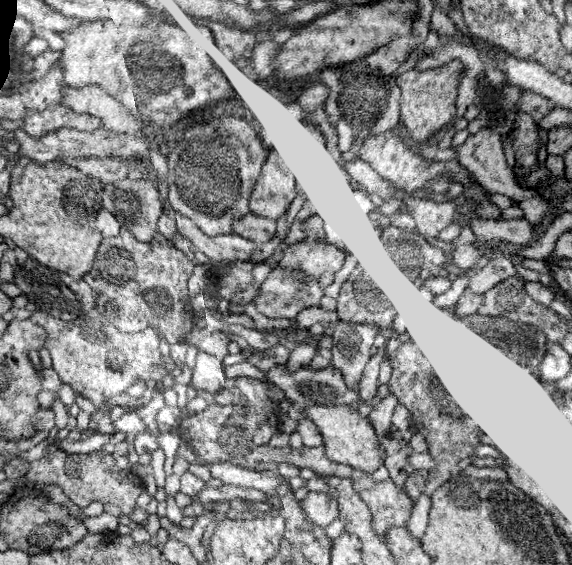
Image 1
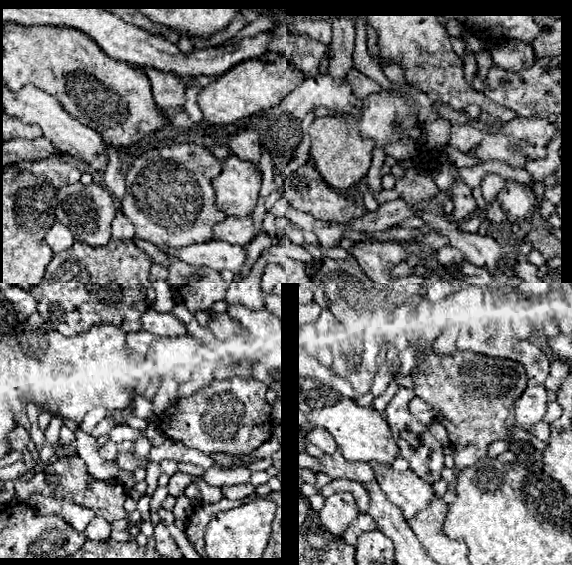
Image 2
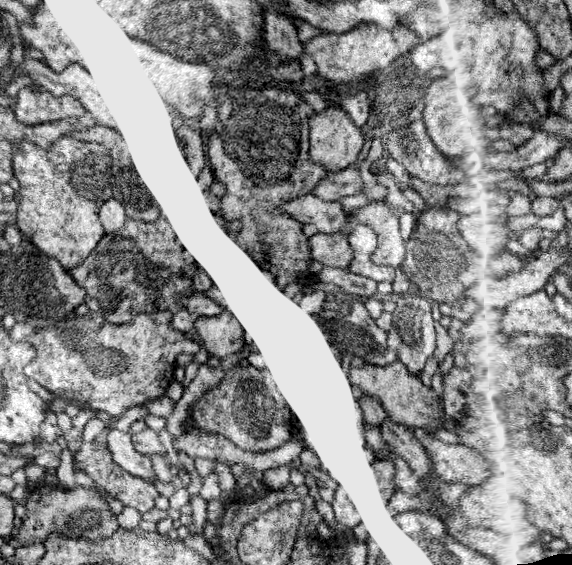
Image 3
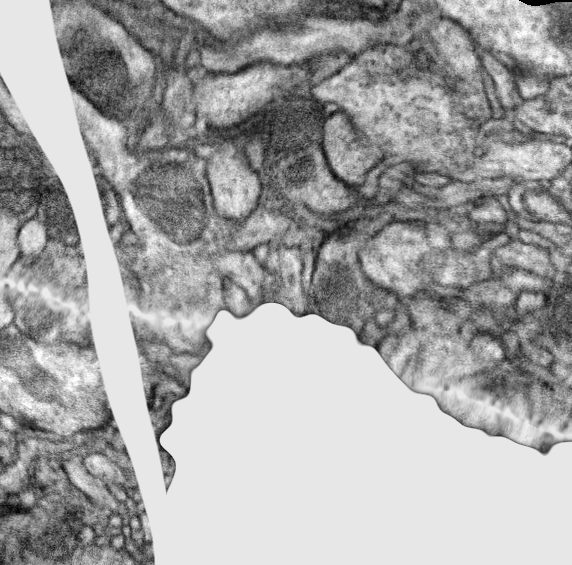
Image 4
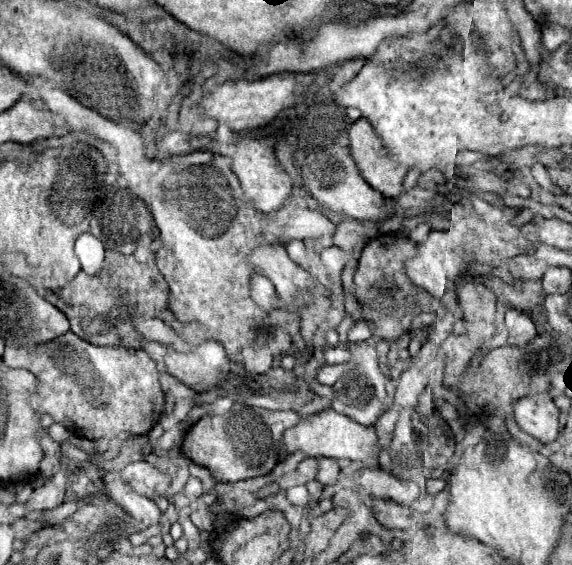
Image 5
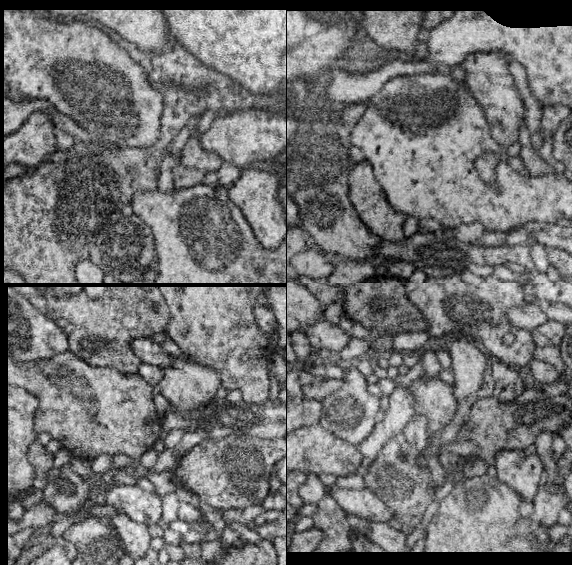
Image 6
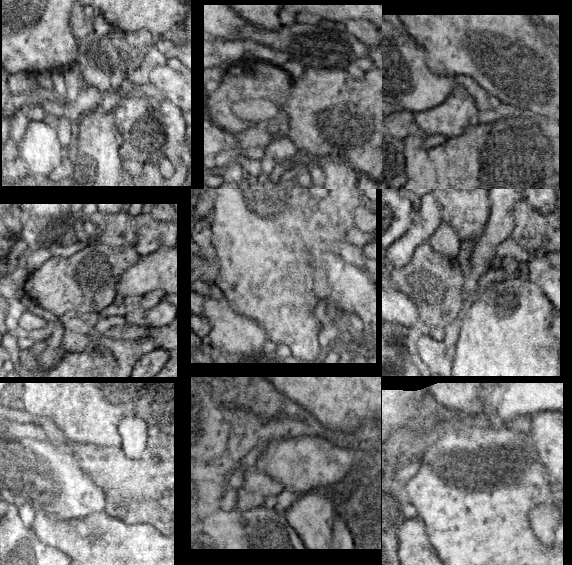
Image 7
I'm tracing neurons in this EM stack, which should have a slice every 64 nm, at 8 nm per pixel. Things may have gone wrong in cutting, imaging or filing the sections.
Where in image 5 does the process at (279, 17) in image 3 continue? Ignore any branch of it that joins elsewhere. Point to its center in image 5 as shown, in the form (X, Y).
(193, 120)

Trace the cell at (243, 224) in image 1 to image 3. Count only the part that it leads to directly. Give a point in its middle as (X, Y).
(345, 184)

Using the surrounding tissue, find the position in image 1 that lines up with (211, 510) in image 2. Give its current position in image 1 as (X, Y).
(221, 519)

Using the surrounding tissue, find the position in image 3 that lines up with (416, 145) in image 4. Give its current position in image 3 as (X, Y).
(502, 94)

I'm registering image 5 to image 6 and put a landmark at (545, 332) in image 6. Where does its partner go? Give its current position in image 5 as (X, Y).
(556, 278)

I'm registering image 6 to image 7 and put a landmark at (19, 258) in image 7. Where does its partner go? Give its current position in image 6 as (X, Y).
(165, 444)

